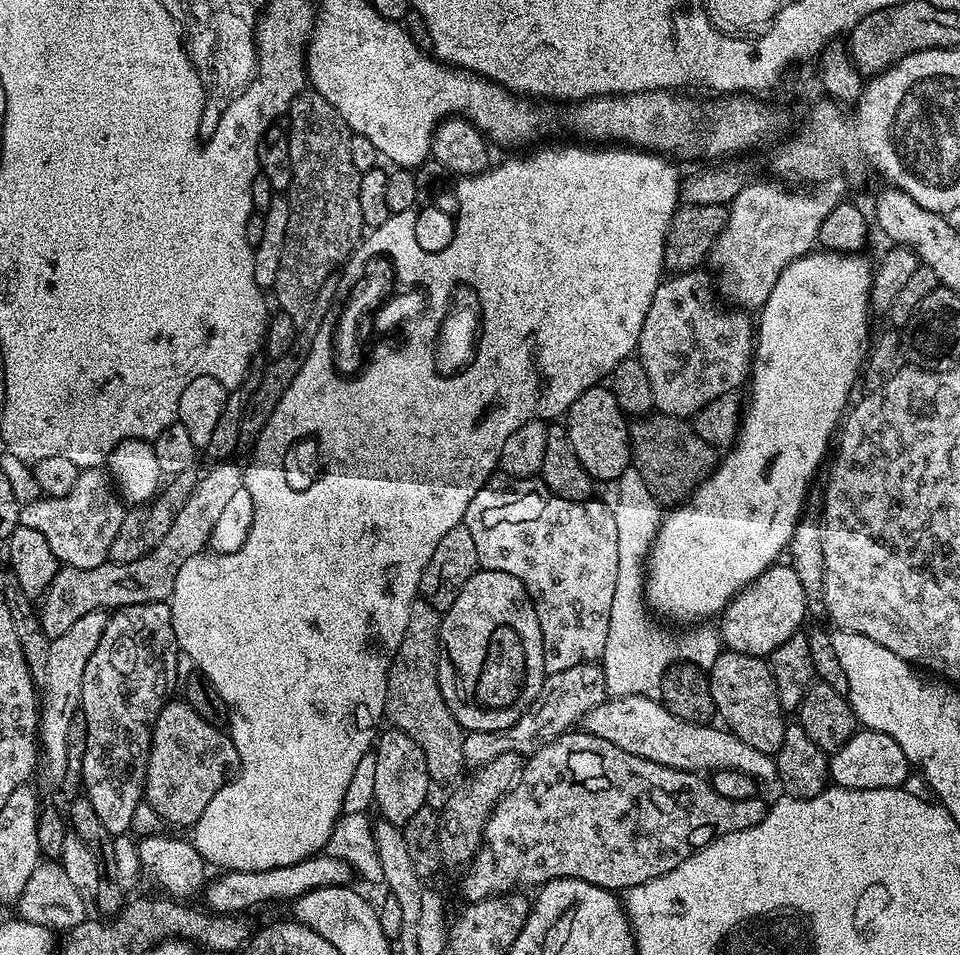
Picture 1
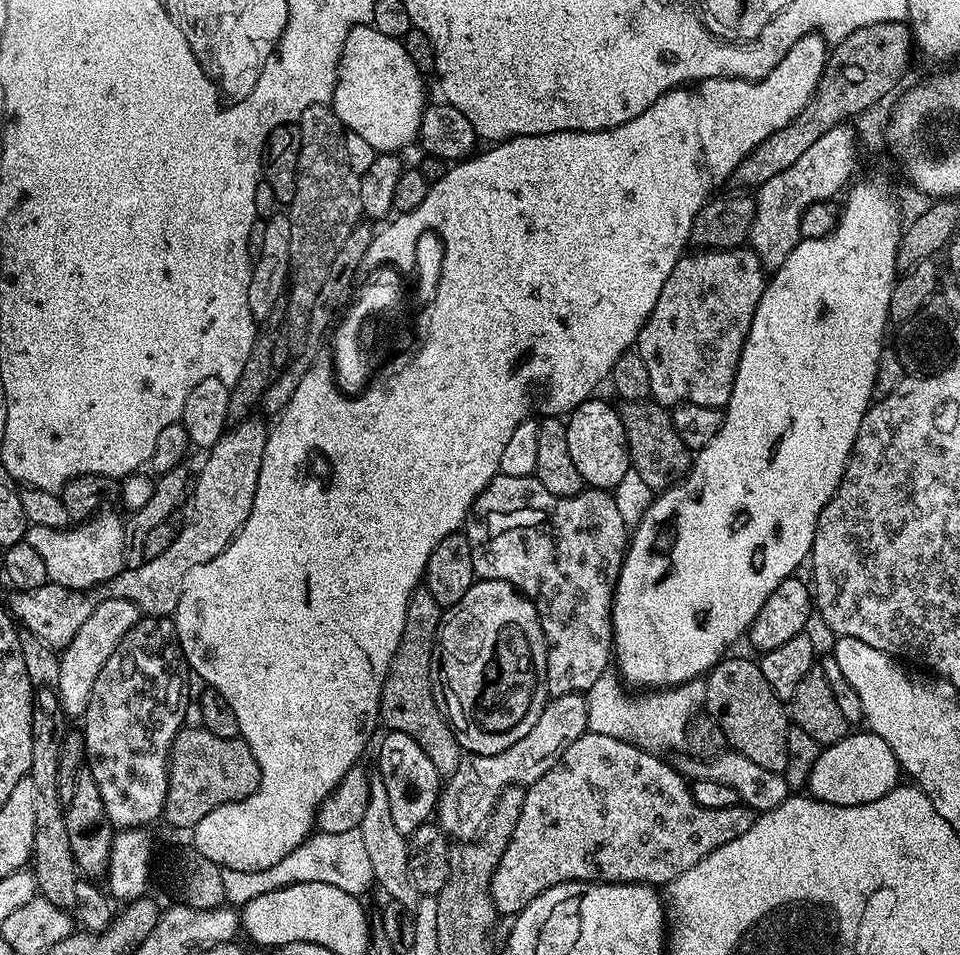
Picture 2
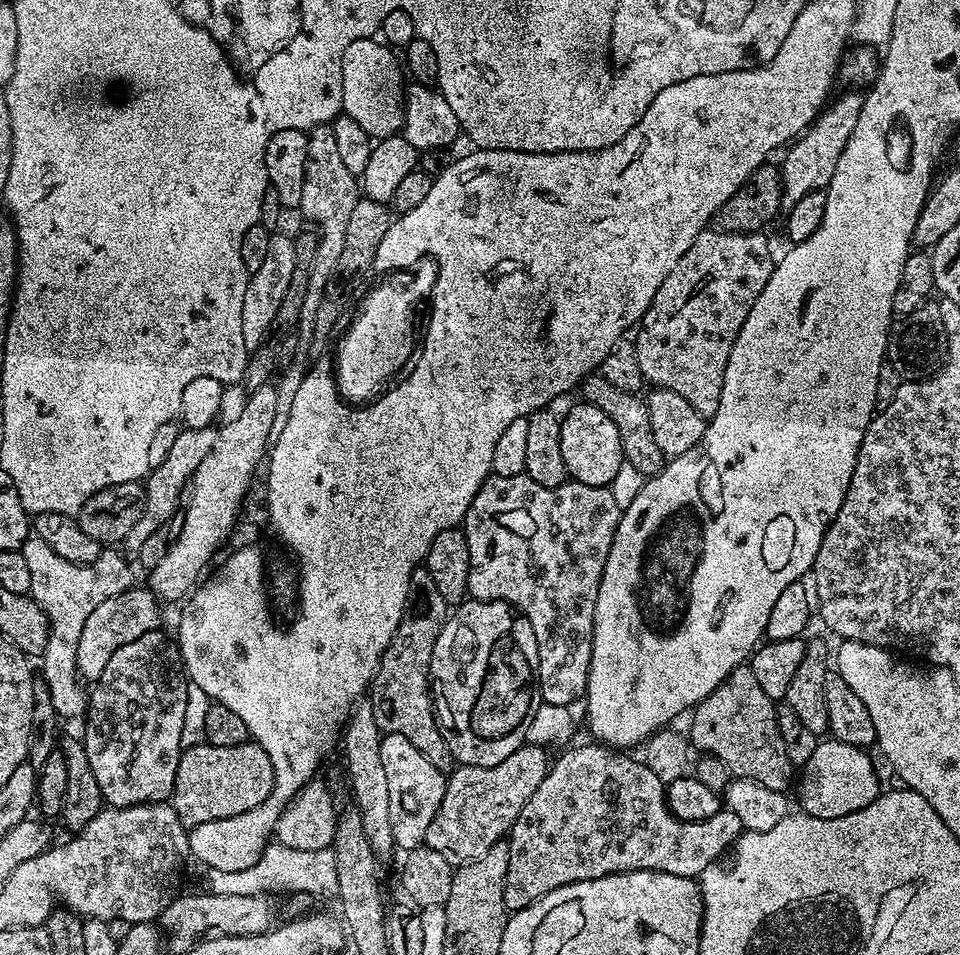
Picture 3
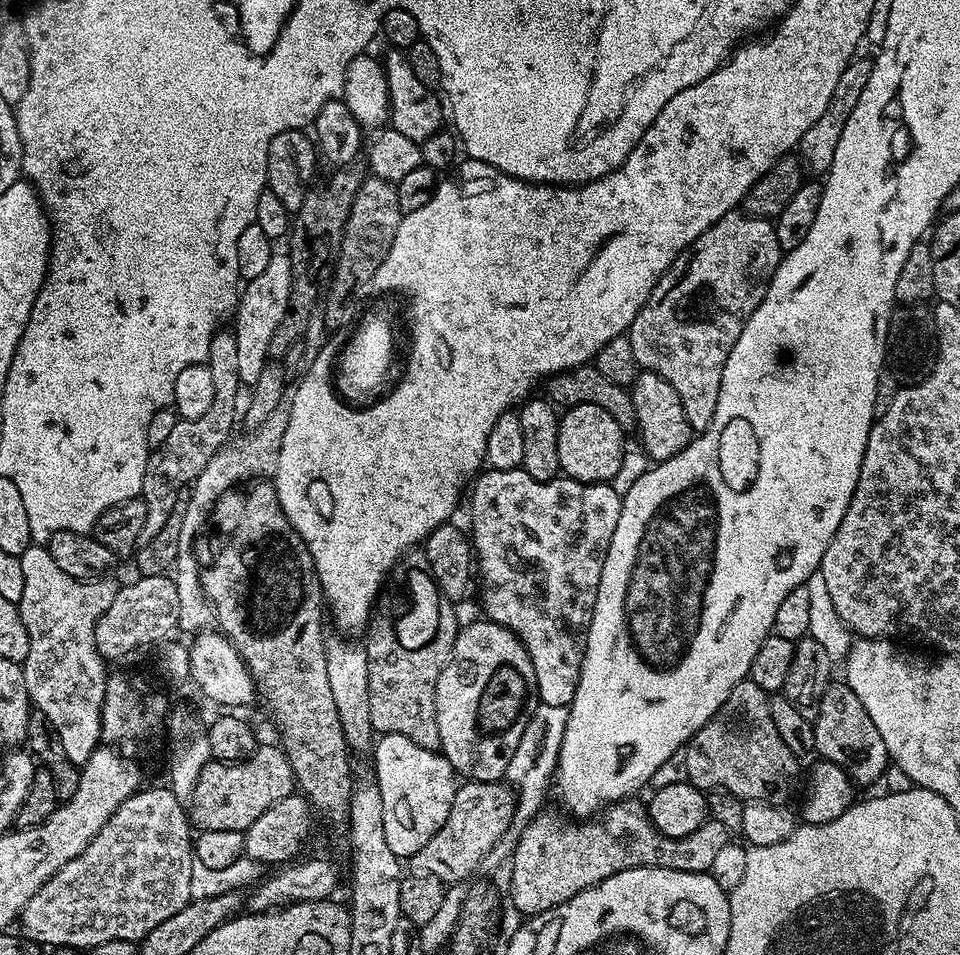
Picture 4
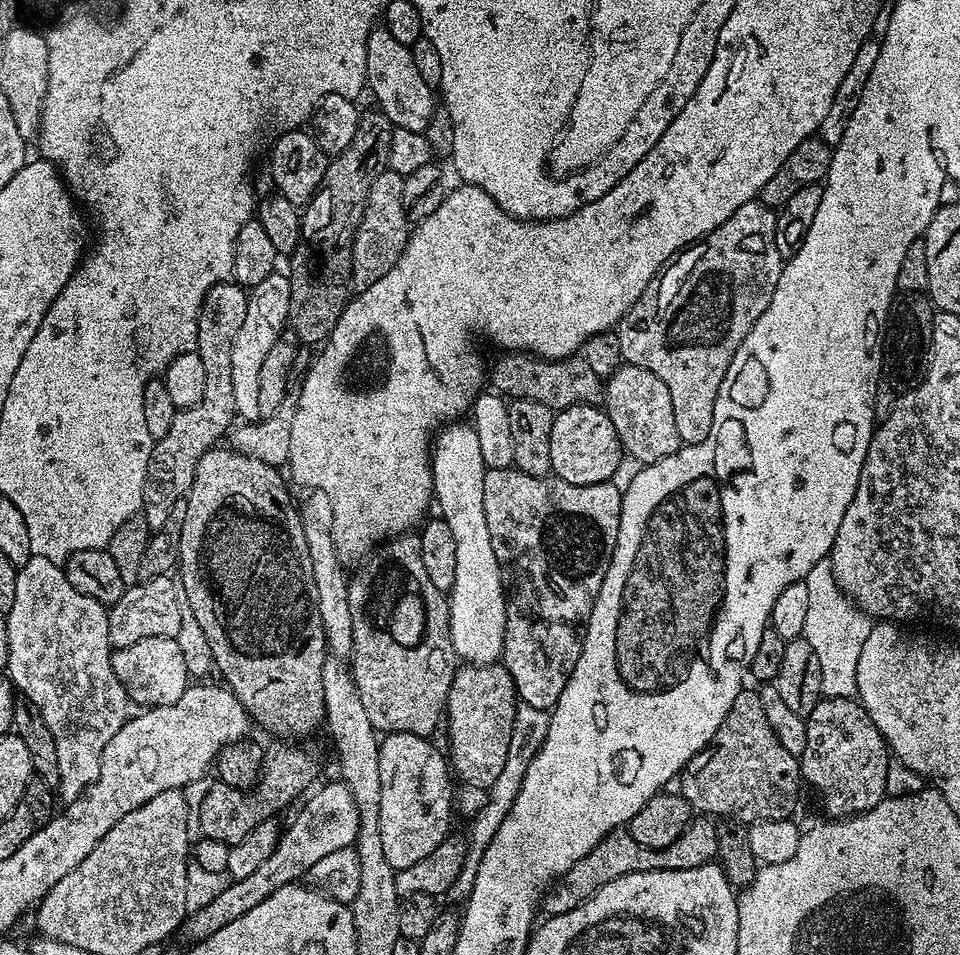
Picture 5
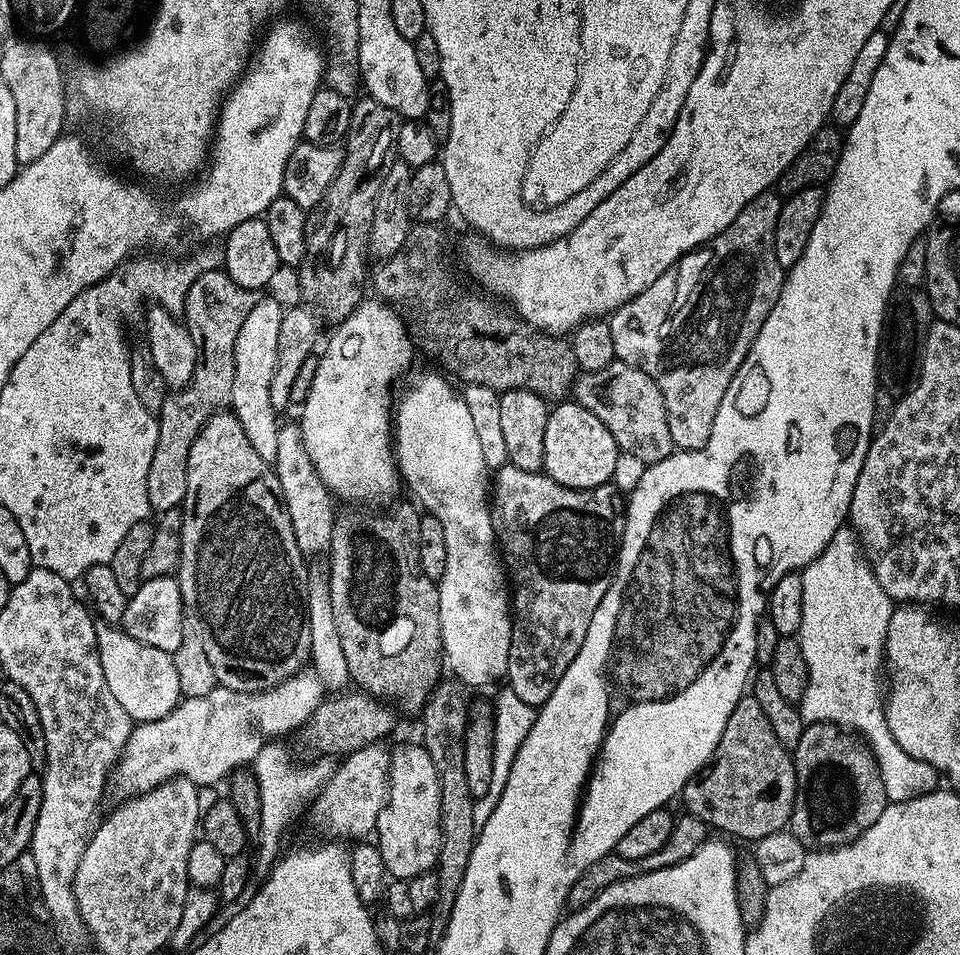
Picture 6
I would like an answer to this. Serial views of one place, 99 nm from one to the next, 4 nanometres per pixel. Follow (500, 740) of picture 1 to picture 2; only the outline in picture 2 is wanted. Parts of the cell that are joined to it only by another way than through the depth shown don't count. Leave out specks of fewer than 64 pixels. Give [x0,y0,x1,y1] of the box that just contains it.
[435,695,587,841]

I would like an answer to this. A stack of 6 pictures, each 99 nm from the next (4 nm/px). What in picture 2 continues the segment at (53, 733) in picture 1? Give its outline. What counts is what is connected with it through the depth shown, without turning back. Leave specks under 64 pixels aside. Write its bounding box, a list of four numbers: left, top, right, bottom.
[54,598,142,718]

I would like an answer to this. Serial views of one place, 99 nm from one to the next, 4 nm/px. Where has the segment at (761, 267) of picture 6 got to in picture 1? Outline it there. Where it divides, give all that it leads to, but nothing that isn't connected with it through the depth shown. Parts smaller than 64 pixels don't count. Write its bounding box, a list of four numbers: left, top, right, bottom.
[638,270,754,418]

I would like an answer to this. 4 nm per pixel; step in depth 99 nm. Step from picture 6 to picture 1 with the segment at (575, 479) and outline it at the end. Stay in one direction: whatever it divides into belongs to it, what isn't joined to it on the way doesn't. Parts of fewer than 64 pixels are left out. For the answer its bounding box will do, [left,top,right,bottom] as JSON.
[566,386,630,482]

